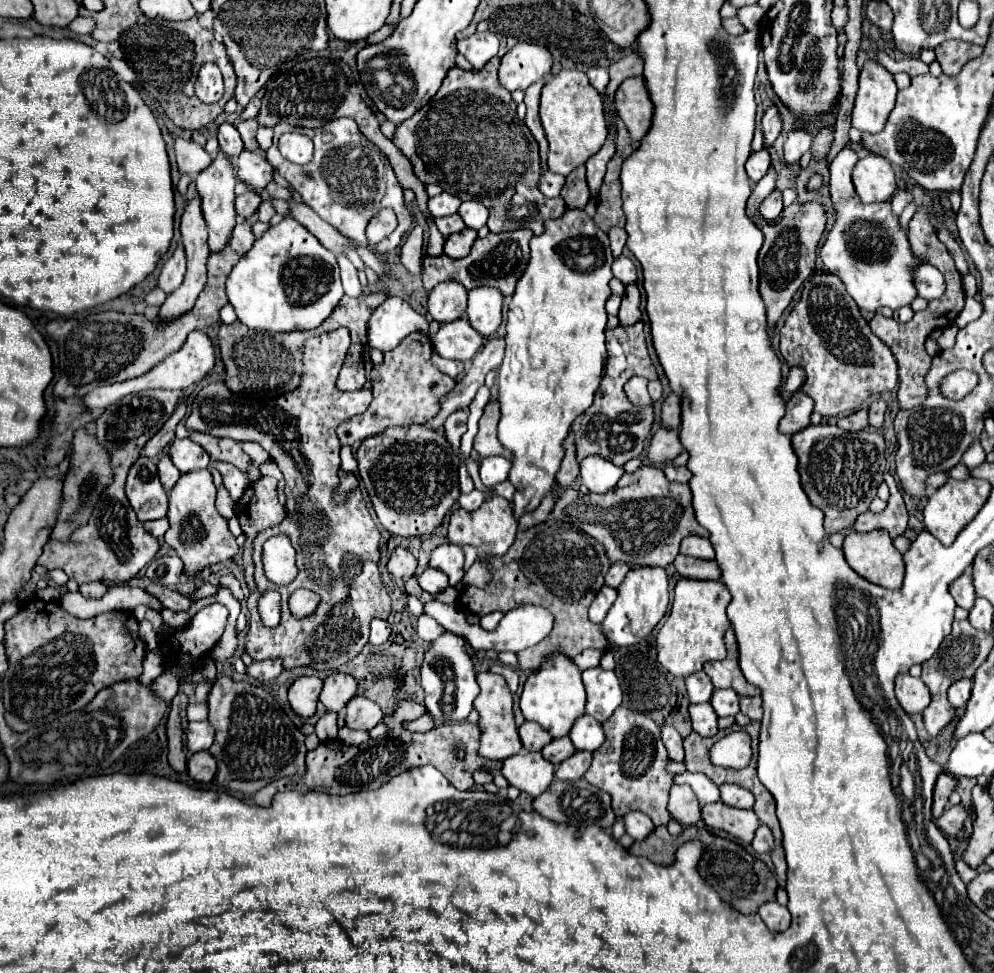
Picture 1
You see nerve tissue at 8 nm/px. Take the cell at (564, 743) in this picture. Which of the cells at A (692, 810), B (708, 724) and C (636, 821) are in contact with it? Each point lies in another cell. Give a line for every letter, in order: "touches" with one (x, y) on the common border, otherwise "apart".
A: apart
B: apart
C: apart

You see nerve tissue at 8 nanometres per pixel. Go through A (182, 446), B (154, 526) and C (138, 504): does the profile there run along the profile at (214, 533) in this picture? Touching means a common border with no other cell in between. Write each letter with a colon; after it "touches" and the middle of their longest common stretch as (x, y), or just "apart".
A: touches (193, 470)
B: touches (168, 525)
C: touches (167, 504)

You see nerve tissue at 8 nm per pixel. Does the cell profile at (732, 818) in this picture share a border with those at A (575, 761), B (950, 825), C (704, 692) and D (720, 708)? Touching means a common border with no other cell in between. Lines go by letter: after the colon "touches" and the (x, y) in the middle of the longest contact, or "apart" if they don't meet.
A: apart
B: apart
C: apart
D: apart

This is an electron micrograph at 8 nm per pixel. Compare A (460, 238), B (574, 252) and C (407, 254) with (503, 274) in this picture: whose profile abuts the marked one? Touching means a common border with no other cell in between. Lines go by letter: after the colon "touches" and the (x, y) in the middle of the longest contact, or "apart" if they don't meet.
A: touches (463, 256)
B: touches (525, 266)
C: touches (422, 265)

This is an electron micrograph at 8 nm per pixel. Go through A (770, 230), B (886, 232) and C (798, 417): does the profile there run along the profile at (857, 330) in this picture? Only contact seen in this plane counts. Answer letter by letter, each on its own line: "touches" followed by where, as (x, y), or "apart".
A: touches (808, 278)
B: touches (845, 288)
C: touches (809, 397)

